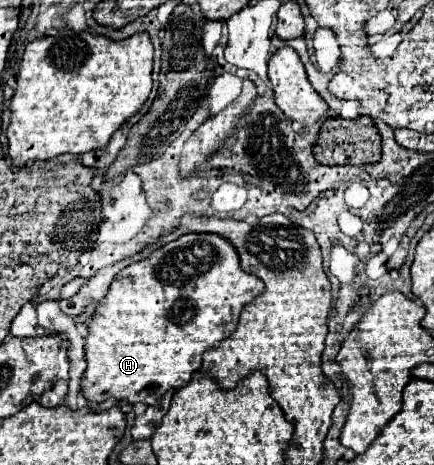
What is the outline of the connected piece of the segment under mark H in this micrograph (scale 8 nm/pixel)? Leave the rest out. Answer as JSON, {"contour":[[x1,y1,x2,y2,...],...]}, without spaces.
{"contour":[[190,232,190,234,182,234,180,238,156,248,148,258,140,260,140,262,134,262,130,264,128,268,124,268,116,278,114,278,114,284,110,284,108,288,108,294,104,296,104,300,98,304,96,312,94,312,94,318,92,318,92,324,88,326,88,338,86,338,86,362,88,362,88,368,84,372,84,378,82,378,82,392,86,396,86,400,92,400,92,402,104,402,104,400,126,400,130,404,136,404,136,402,142,402,146,406,154,406,156,402,160,402,160,398,168,392,168,390,178,390,182,386,186,386,192,378,192,374,202,366,202,354,208,350,208,348,216,348,216,344,220,344,222,340,226,340,234,330,236,330,236,324,238,324,238,318,240,318,240,312,244,310,244,306,248,302,252,302,256,296,260,296,264,292,264,282,258,278,258,276,252,276,248,272,244,272,240,268,240,256,236,254,236,248,232,246,232,242,228,242,226,238,222,236,216,236,216,234,196,234,196,232]]}

